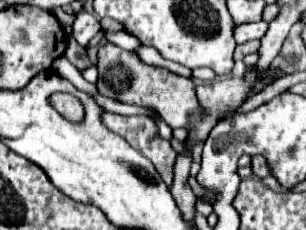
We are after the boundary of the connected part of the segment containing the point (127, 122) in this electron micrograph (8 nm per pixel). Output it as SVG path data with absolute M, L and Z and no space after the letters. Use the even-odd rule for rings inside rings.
M103 112L103 124L125 138L135 150L139 150L145 158L153 162L157 172L161 174L163 182L171 188L173 182L173 164L175 164L175 150L171 148L169 140L159 136L159 130L153 120L145 116L121 116Z

